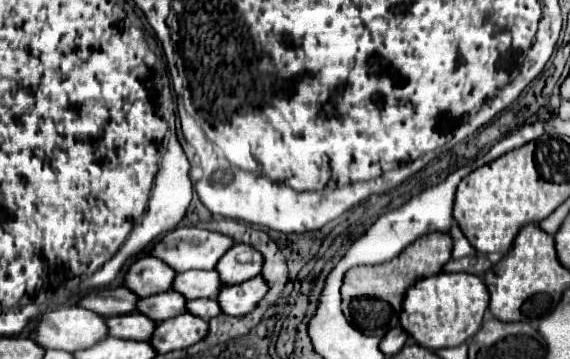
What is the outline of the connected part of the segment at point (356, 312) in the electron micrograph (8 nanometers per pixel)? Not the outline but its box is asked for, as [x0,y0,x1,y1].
[342,233,452,337]

